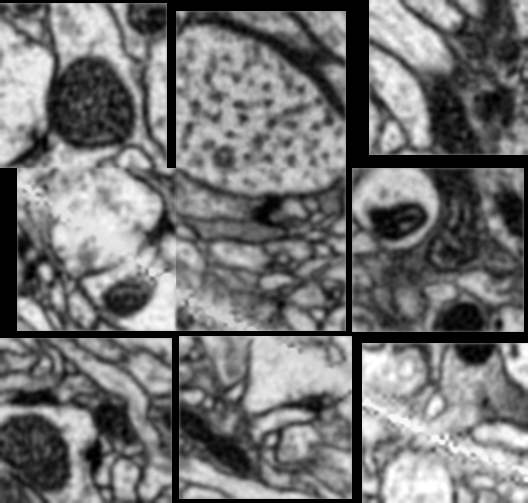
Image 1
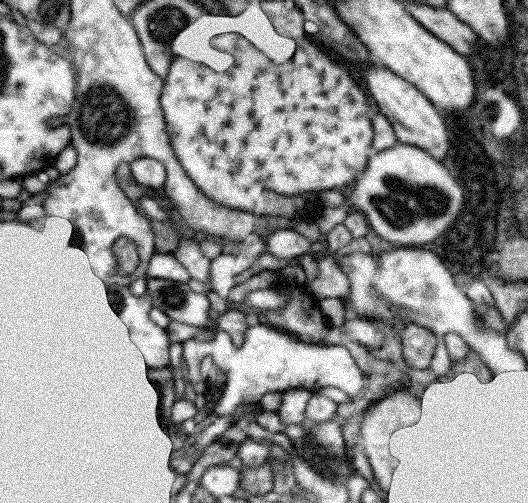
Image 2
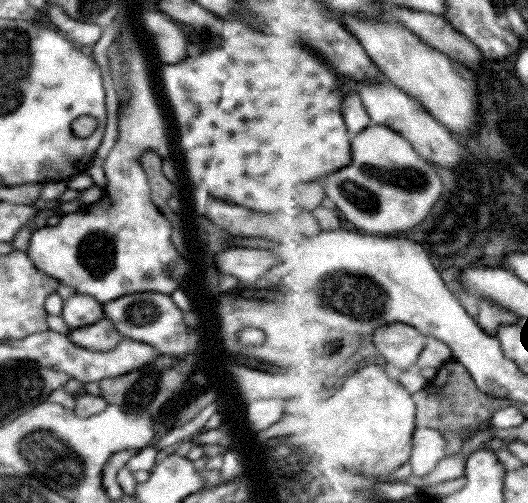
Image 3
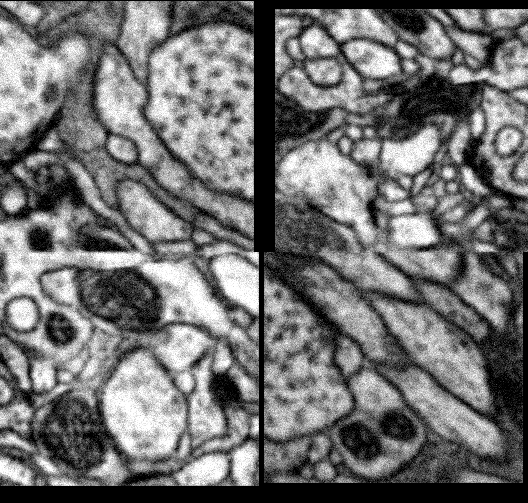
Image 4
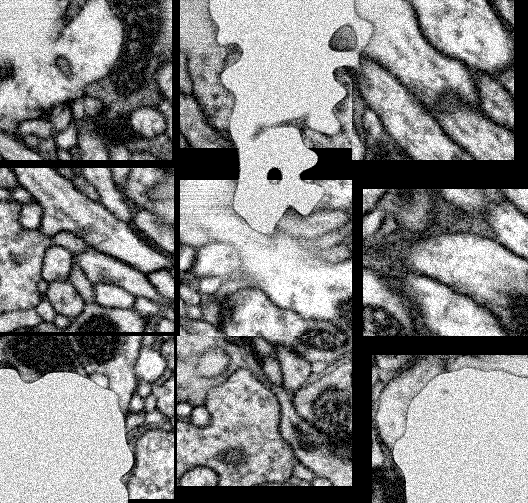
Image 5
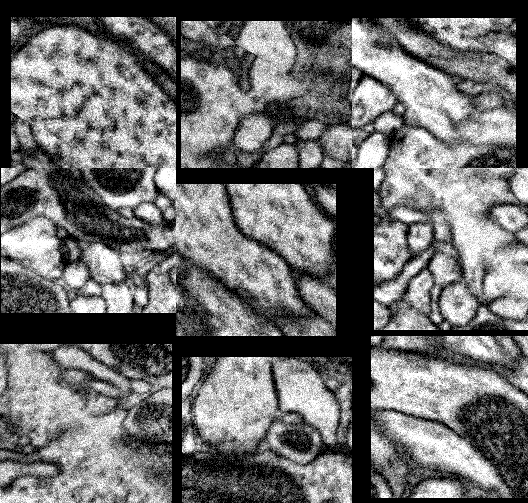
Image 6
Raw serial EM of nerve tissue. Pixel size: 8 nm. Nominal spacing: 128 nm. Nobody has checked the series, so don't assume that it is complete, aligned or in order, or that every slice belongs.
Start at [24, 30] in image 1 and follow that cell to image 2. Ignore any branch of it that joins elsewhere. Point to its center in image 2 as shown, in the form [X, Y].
[50, 37]

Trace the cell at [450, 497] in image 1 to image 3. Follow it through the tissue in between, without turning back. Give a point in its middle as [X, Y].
[367, 423]

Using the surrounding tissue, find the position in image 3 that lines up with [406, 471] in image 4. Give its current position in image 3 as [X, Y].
[413, 217]

